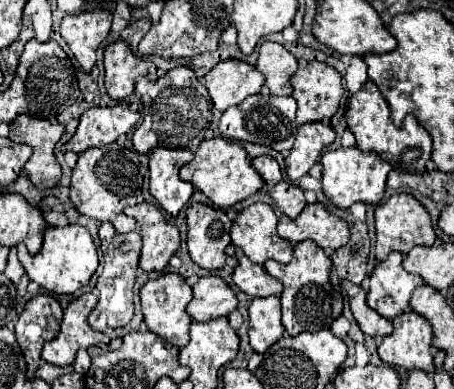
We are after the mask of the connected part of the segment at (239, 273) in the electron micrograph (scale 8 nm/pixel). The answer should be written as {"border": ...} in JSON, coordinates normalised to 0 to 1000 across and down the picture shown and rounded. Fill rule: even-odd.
{"border":[[[509,627],[496,648],[526,663],[526,679],[522,679],[522,689],[513,699],[513,725],[522,730],[526,746],[535,746],[540,756],[562,761],[562,766],[566,761],[575,761],[575,766],[584,766],[584,761],[619,761],[623,725],[606,720],[597,704],[588,704],[588,694],[575,679],[553,674],[531,638]]]}

